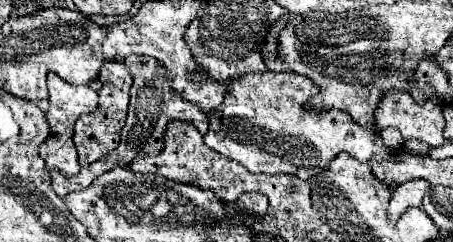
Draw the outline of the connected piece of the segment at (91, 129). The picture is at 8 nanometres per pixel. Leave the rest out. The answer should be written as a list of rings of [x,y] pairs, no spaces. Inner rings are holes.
[[[118,61],[104,63],[99,79],[102,82],[102,87],[98,91],[98,111],[80,117],[74,125],[74,143],[76,143],[82,167],[88,167],[90,163],[98,161],[100,157],[104,157],[106,153],[110,153],[118,147],[120,131],[122,131],[122,125],[126,121],[126,113],[128,113],[132,75],[126,65]]]

